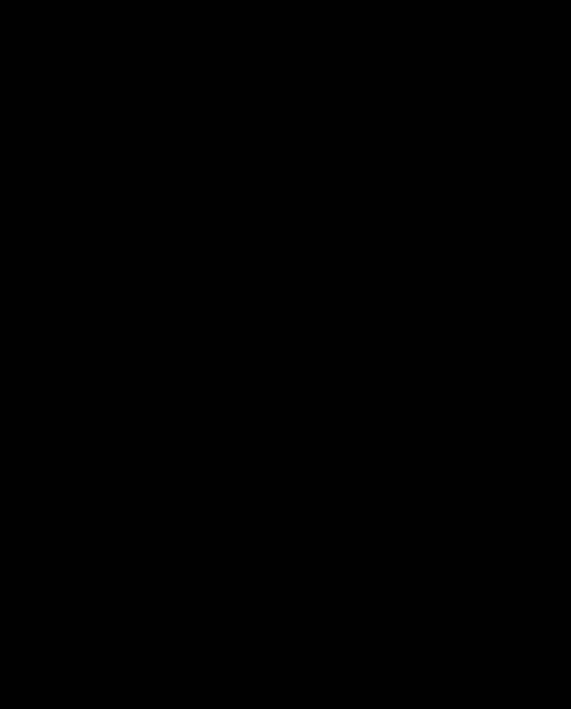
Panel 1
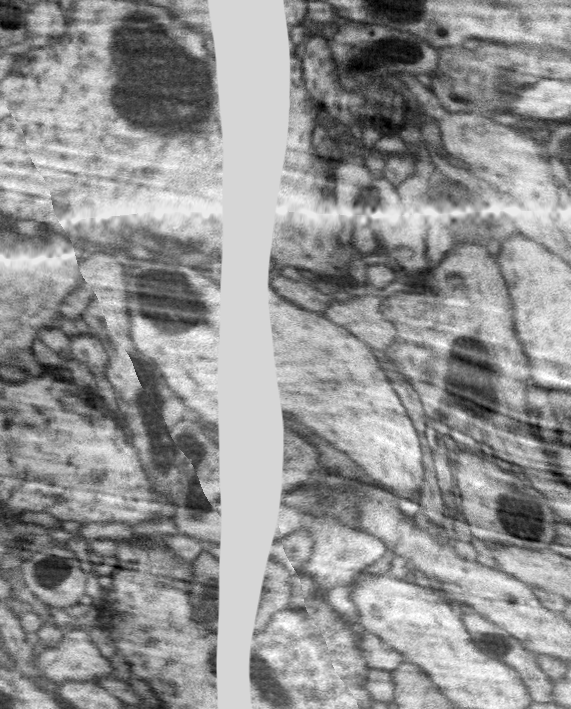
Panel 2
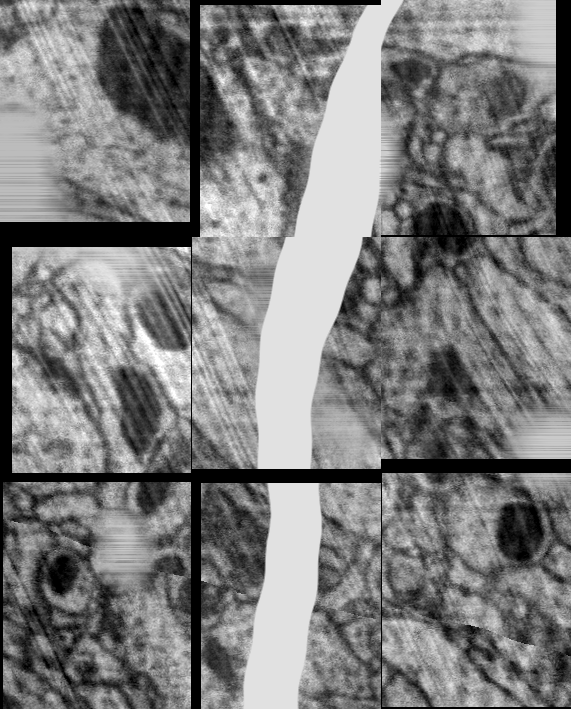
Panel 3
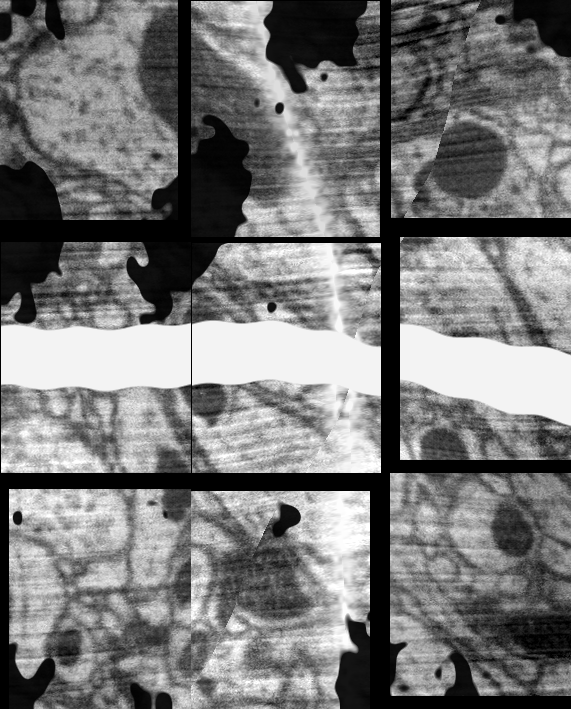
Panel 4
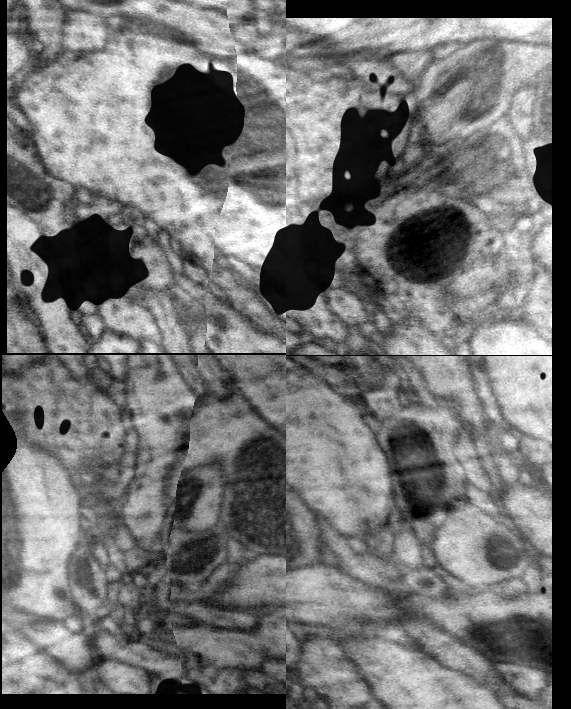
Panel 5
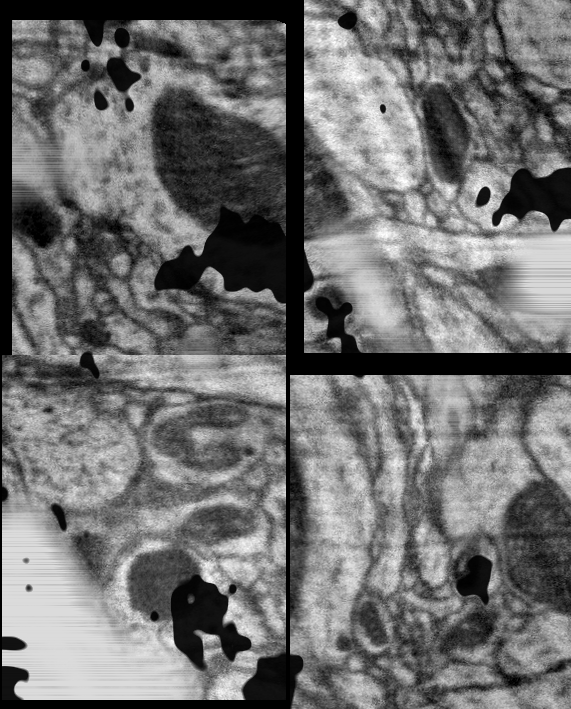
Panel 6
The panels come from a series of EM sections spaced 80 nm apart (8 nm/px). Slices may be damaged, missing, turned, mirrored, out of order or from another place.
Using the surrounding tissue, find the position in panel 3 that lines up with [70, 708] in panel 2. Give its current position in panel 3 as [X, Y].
[83, 707]

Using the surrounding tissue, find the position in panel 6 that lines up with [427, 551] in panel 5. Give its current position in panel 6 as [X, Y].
[451, 196]

